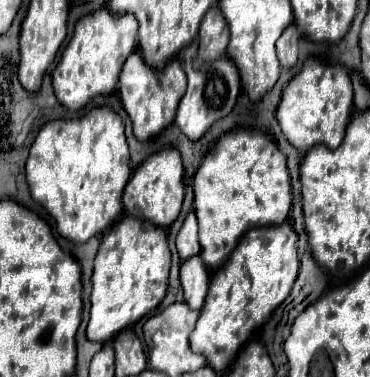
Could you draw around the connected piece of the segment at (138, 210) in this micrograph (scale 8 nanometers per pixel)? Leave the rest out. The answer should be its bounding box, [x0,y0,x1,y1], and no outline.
[122,146,184,226]

